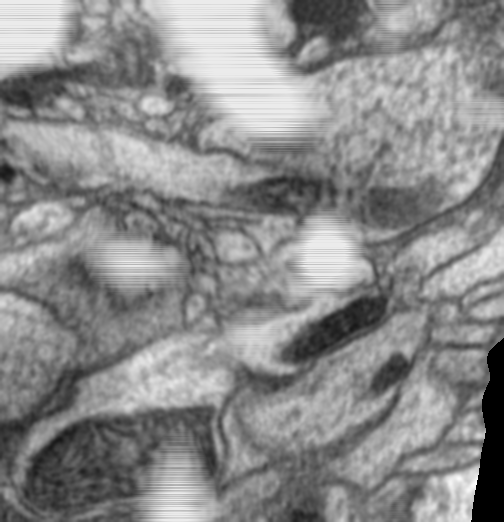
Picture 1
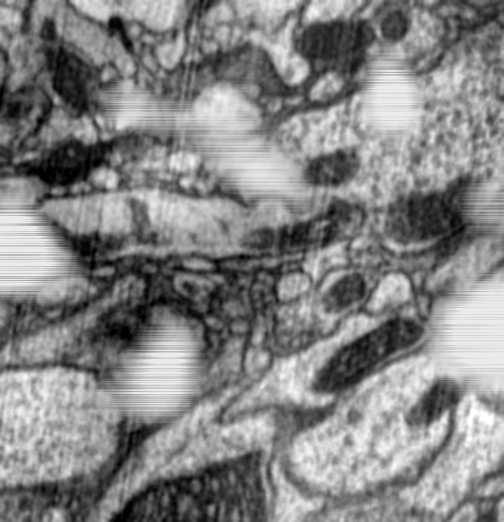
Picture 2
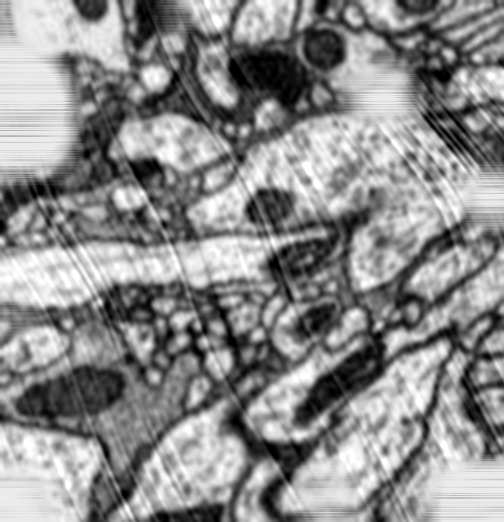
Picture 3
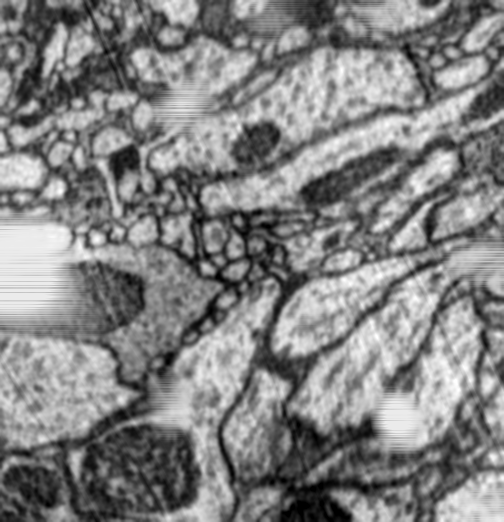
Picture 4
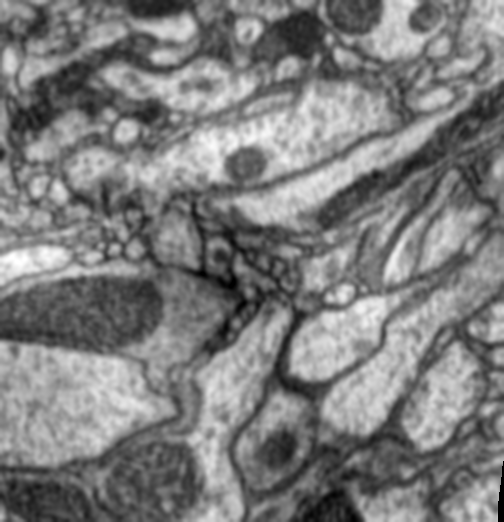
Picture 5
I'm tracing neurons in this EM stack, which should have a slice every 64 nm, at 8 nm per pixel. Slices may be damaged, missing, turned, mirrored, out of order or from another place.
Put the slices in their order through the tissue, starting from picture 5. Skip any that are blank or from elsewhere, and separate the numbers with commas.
5, 4, 3, 1, 2

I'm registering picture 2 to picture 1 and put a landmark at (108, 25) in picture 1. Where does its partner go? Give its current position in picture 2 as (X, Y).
(136, 85)

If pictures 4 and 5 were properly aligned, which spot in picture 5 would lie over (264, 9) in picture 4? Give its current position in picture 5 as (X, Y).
(259, 36)

